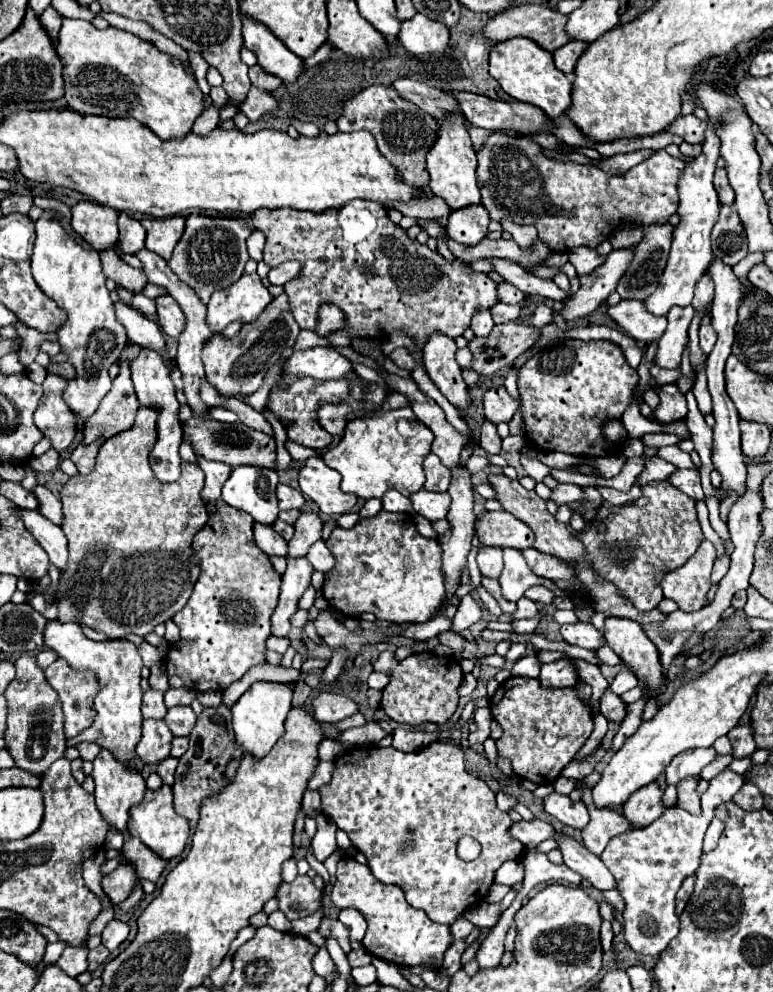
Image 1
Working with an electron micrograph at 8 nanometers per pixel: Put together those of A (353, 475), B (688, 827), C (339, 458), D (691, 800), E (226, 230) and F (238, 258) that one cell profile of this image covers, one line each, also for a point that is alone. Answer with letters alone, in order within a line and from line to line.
A C
B
D
E F

